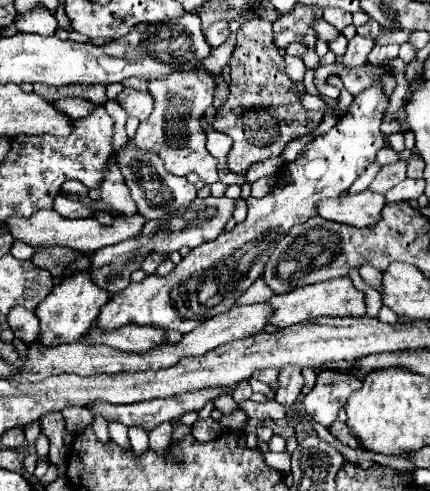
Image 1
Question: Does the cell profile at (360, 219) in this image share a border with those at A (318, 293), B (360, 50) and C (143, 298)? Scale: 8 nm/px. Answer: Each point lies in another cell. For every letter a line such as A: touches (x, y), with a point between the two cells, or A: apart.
A: apart
B: apart
C: touches (328, 198)

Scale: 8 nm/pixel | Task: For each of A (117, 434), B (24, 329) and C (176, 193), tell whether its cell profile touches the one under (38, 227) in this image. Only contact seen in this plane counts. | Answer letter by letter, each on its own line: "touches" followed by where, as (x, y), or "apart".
A: apart
B: apart
C: touches (142, 215)

